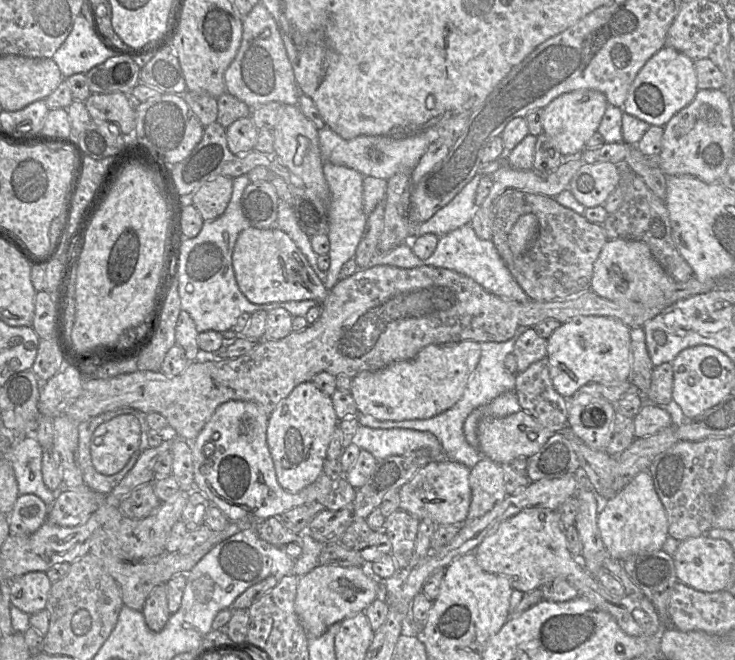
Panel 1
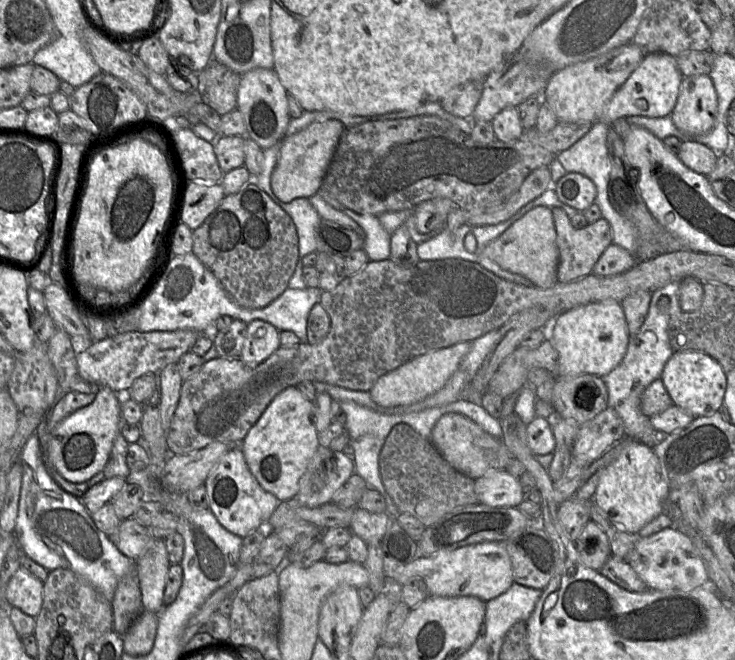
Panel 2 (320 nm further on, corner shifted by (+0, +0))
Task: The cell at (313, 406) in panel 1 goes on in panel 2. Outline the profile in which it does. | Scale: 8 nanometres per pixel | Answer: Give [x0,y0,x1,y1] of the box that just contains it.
[239,386,319,502]

